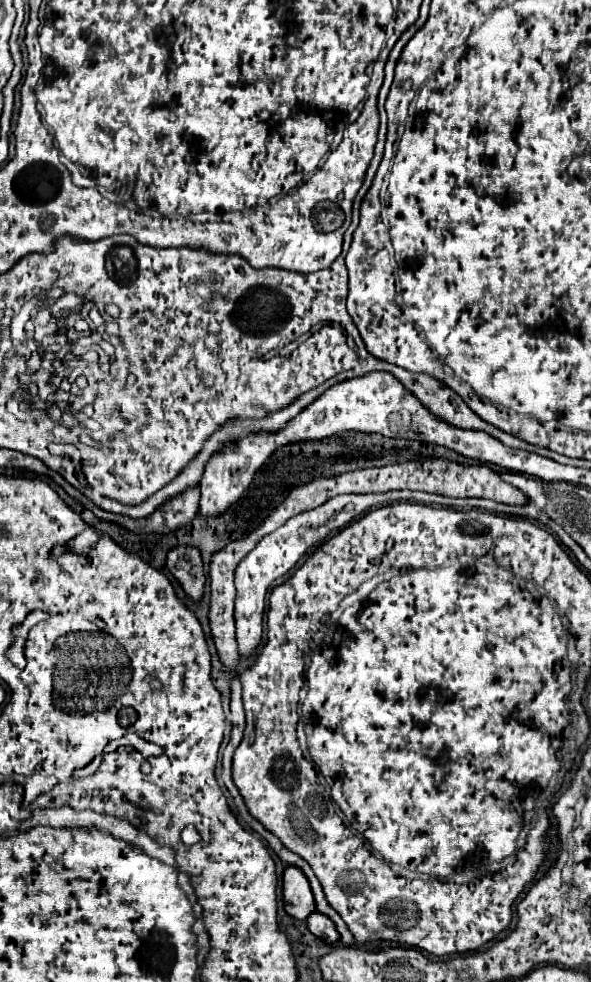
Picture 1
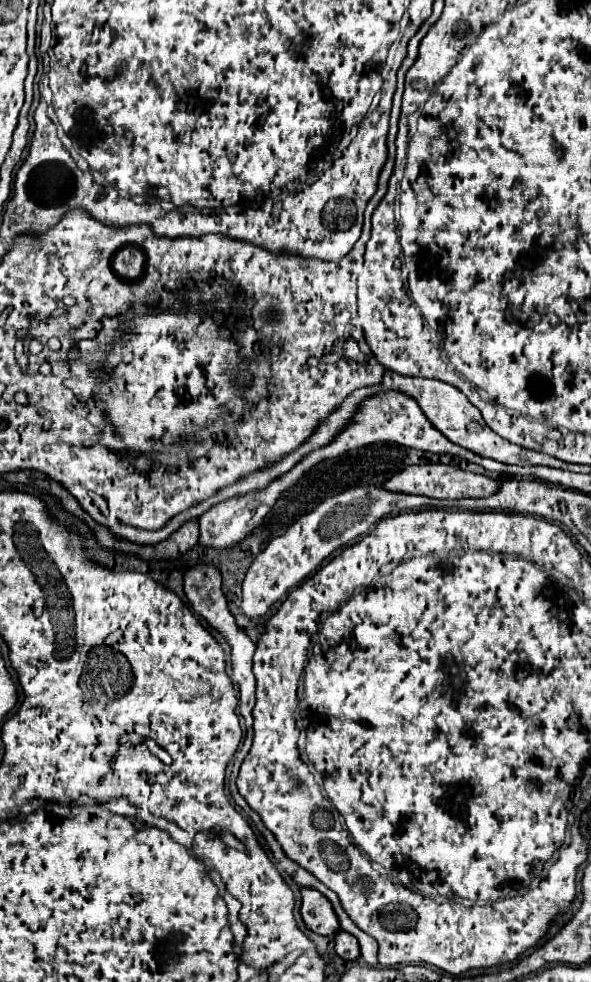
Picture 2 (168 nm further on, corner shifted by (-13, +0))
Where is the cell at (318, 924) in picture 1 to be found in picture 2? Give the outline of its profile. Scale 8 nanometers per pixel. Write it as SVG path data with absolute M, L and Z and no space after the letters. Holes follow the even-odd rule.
M339 931L335 935L335 951L339 957L343 957L349 963L355 963L359 959L359 943L355 941L353 935Z

